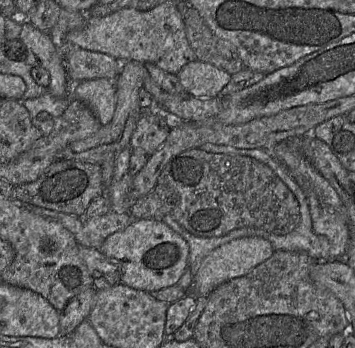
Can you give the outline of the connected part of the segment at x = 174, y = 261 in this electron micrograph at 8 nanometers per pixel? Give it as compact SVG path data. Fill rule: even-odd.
M137 219L128 227L109 235L99 251L108 261L121 270L121 284L146 292L161 290L176 285L188 268L188 243L160 219Z

